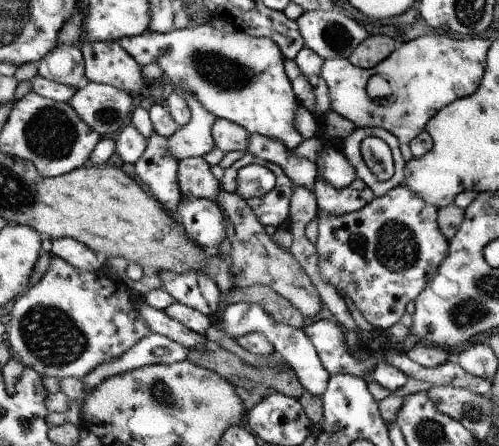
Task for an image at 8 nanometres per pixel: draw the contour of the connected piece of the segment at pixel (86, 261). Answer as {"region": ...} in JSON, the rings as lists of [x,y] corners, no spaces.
{"region":[[[73,238],[52,240],[52,254],[61,257],[77,269],[101,271],[102,257]]]}

